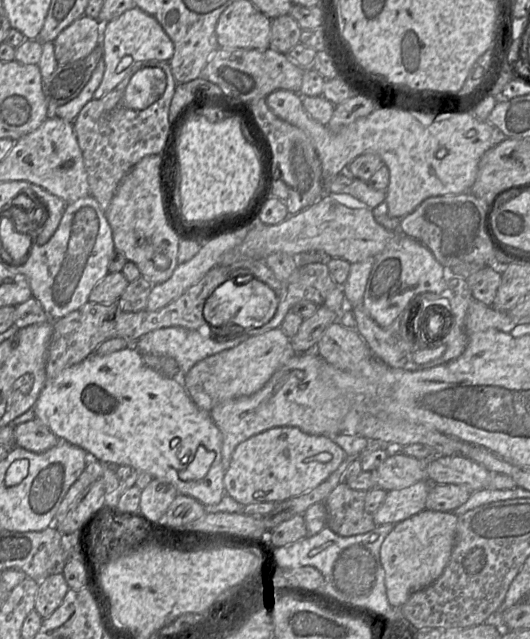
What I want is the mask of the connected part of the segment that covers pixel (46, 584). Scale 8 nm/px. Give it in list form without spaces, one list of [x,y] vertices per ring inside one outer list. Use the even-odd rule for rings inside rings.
[[[54,572],[39,582],[35,611],[46,619],[60,606],[69,587],[62,572]]]

